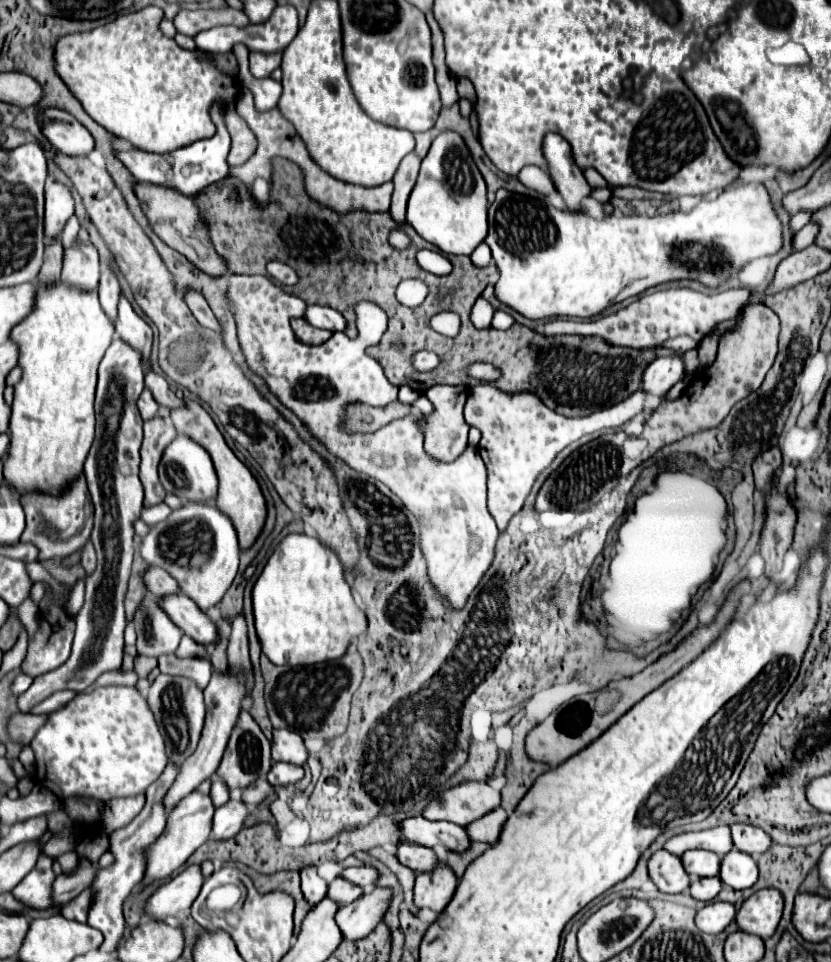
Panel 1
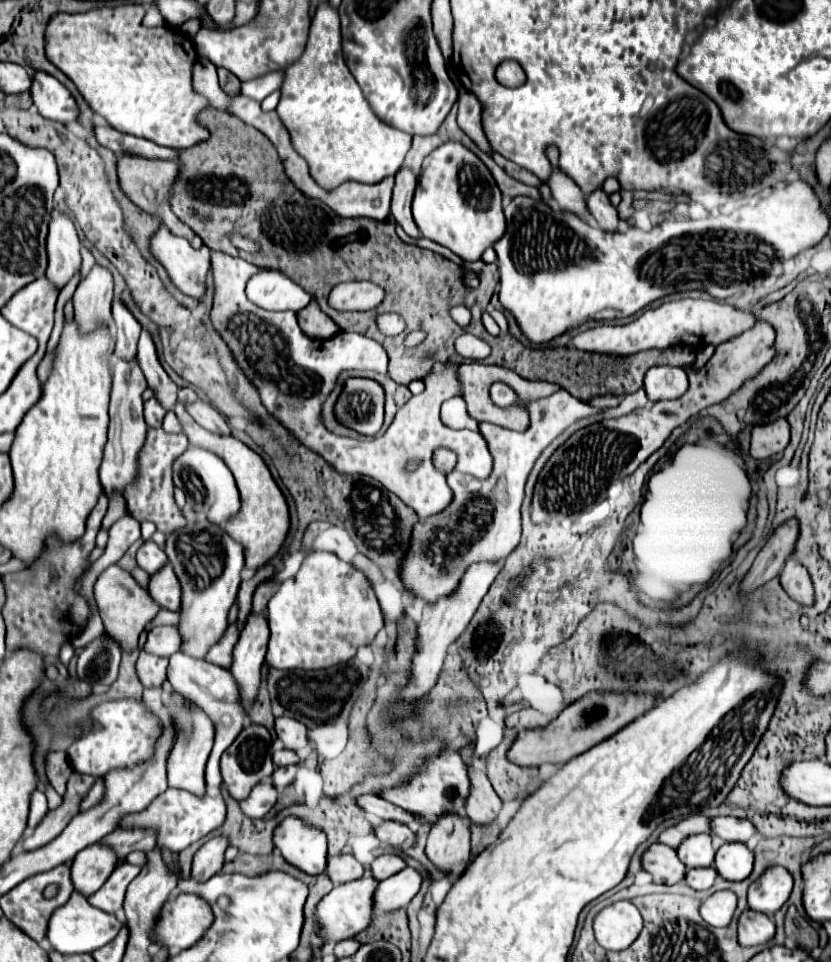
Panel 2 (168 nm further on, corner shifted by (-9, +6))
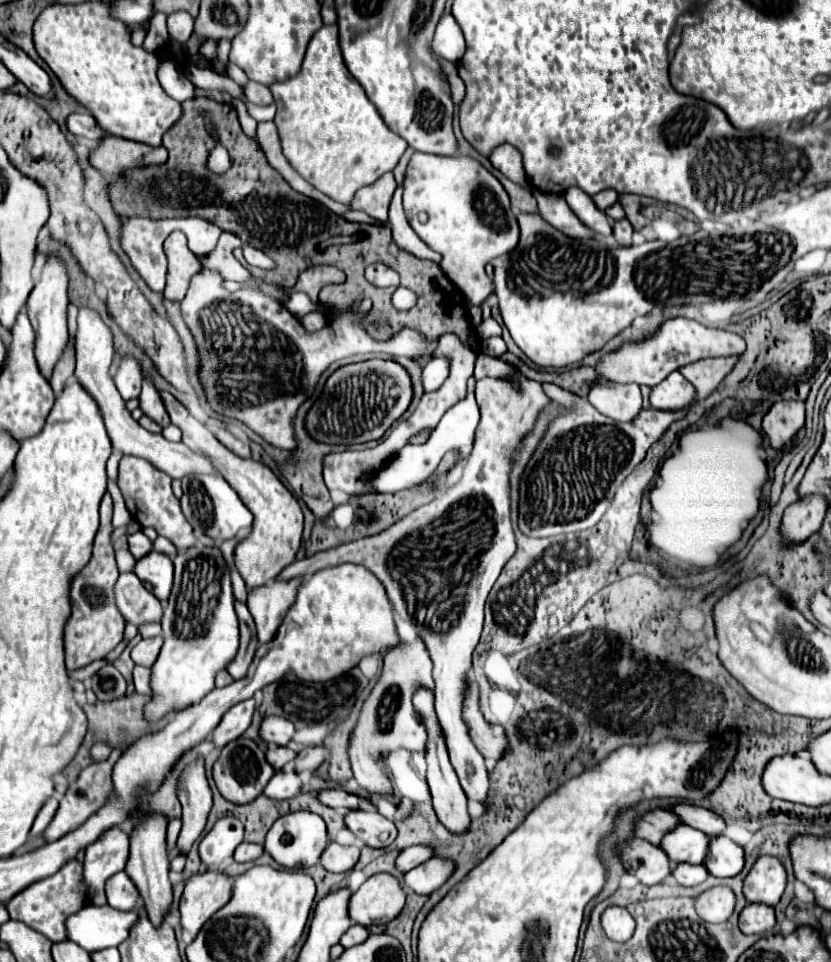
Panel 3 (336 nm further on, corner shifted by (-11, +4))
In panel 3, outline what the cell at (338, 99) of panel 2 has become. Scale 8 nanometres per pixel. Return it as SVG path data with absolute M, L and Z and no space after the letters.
M335 24L323 26L321 30L315 32L315 36L309 42L299 74L285 82L271 84L269 90L277 106L275 124L279 130L283 156L309 184L313 184L317 190L321 190L323 194L331 196L333 200L345 206L351 204L359 188L373 184L379 176L383 176L385 172L391 172L407 148L407 142L399 134L389 130L385 120L379 116L379 110L371 106L363 86L349 74L341 56Z

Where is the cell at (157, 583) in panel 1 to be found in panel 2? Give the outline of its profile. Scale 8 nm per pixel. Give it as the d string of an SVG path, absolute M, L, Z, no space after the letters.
M147 540L139 548L137 560L139 560L139 568L143 568L147 574L157 574L167 564L165 552L155 542L151 542L151 540Z

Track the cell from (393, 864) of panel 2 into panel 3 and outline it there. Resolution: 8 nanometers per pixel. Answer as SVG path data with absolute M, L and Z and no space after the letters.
M415 844L411 848L405 848L401 852L401 856L397 858L397 868L403 870L403 872L409 872L413 870L415 866L427 862L427 858L433 858L433 848L427 846L427 844Z

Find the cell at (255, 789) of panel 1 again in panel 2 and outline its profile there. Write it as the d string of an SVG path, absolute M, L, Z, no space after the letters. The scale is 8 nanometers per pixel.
M287 766L287 768L277 768L271 776L273 780L273 786L277 786L277 790L283 790L285 786L289 786L295 778L295 772L297 772L299 766Z

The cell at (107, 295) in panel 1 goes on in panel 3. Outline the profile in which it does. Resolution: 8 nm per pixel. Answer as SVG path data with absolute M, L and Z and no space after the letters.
M123 358L119 364L119 372L115 376L115 386L119 388L119 394L125 402L139 398L141 394L141 368L137 360Z

